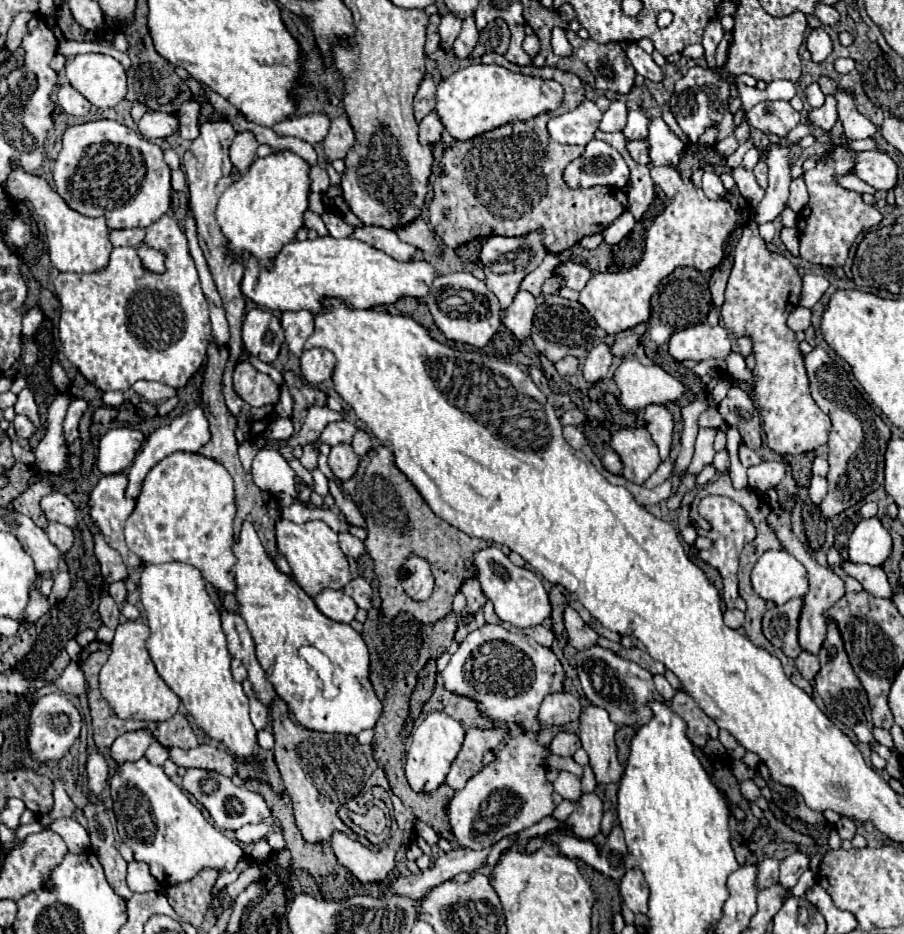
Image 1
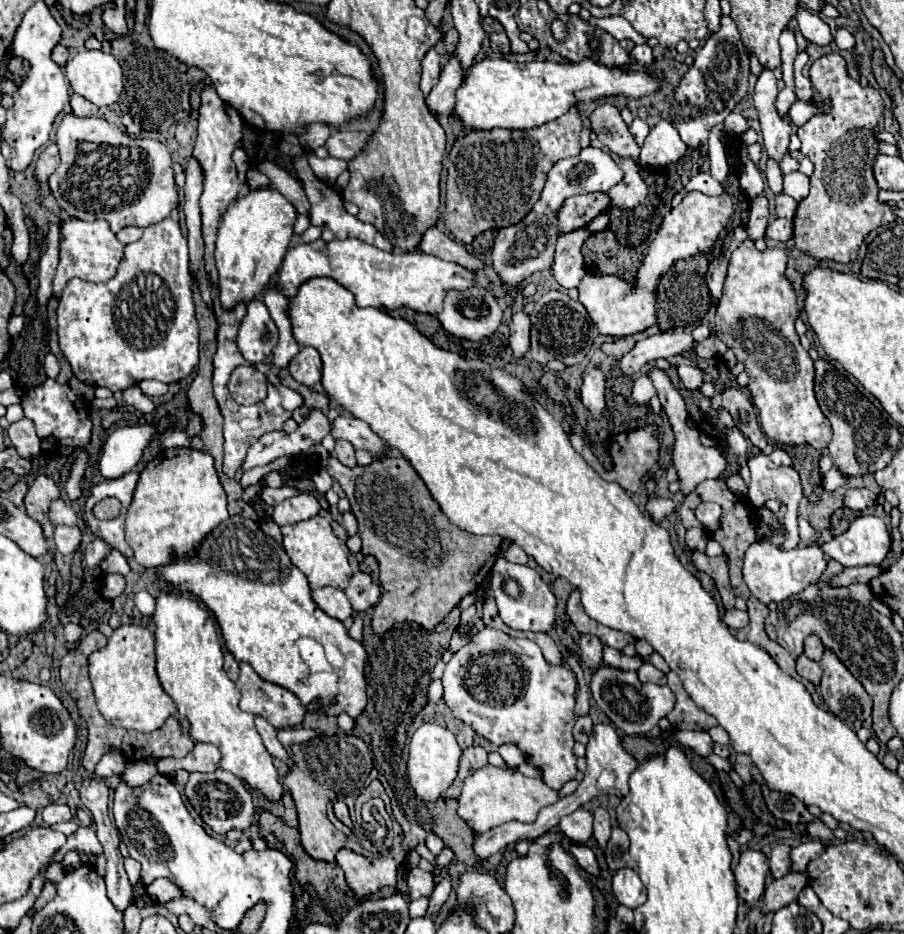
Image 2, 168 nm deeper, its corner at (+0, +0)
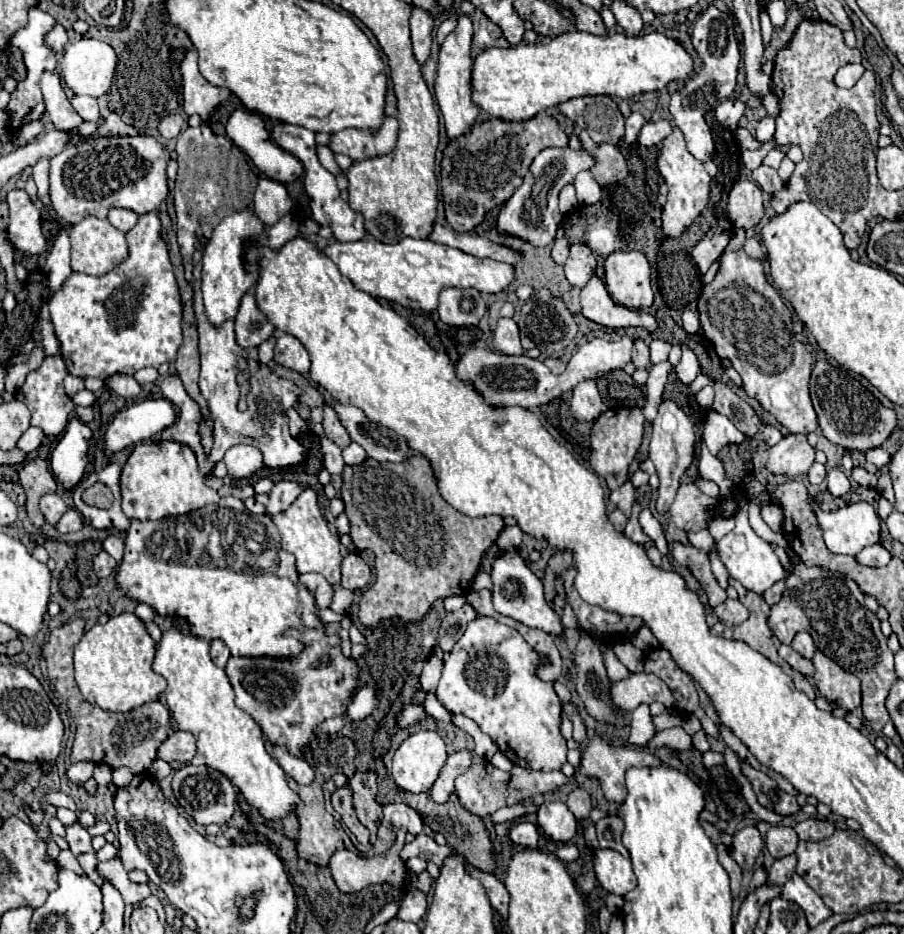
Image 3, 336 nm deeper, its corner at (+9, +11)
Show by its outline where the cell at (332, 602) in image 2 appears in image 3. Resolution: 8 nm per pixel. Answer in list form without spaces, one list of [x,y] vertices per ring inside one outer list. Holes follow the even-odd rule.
[[[307,573],[307,575],[299,575],[299,581],[313,593],[315,597],[315,603],[319,609],[325,609],[331,605],[333,601],[333,593],[335,593],[335,587],[323,577],[323,575],[317,575],[317,573]]]

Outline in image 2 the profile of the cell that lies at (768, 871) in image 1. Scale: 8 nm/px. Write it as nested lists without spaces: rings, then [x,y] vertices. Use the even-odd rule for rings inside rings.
[[[778,844],[772,848],[772,856],[770,856],[770,872],[774,878],[782,878],[790,872],[792,868],[792,860],[790,860],[790,846],[786,844]]]

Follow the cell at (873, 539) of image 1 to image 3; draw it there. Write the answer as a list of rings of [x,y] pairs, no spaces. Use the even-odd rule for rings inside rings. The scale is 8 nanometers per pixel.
[[[814,499],[811,506],[816,510],[825,545],[831,553],[855,555],[879,541],[881,519],[867,501],[845,505],[833,513],[823,513]]]

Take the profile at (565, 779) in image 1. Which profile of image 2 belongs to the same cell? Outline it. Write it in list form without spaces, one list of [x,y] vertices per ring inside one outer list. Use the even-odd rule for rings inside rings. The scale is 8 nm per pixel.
[[[484,628],[480,630],[472,642],[460,648],[452,660],[446,664],[444,676],[444,702],[452,710],[456,718],[474,728],[476,734],[484,736],[492,744],[514,744],[518,746],[526,760],[536,766],[542,774],[542,780],[560,790],[568,780],[576,776],[576,756],[572,752],[574,738],[574,694],[576,694],[576,676],[566,666],[552,666],[542,658],[542,652],[536,642],[528,638],[512,638],[500,630]]]

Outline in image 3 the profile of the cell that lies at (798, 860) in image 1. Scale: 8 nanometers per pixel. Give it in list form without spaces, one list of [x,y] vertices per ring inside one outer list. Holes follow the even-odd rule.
[[[805,819],[801,823],[795,825],[795,833],[799,835],[801,841],[821,841],[827,839],[829,835],[833,835],[835,827],[831,823],[819,821],[819,819]]]

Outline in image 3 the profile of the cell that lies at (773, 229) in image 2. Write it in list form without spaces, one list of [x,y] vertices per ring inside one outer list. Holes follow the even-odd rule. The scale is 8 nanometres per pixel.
[[[737,181],[729,193],[727,205],[729,221],[735,227],[753,229],[765,217],[761,189],[753,181]]]

